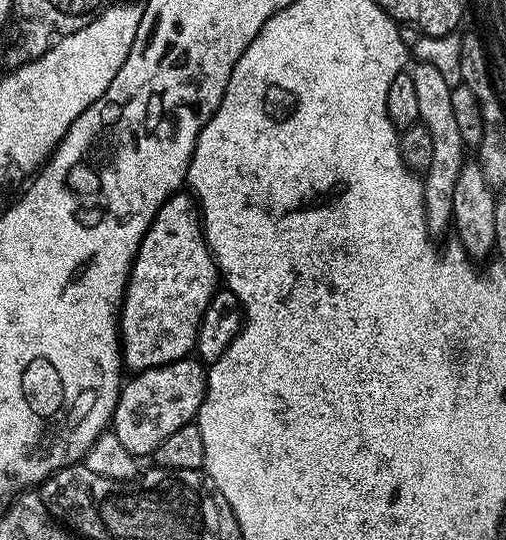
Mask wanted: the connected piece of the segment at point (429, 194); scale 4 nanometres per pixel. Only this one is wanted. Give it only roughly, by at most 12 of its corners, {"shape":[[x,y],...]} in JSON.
{"shape":[[429,63],[410,70],[433,139],[423,208],[453,207],[465,146],[451,86]]}

